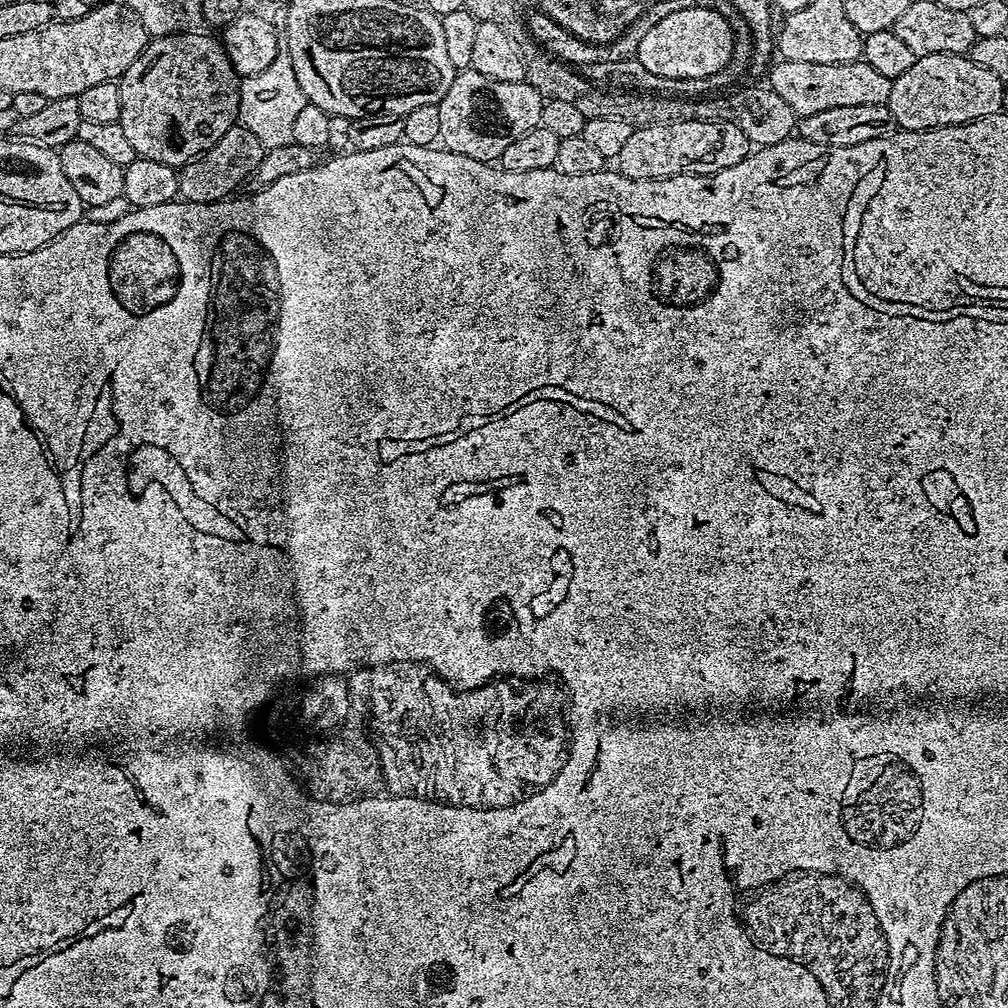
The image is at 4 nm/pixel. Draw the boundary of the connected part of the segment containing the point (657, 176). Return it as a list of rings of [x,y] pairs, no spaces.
[[[675,120],[673,124],[645,124],[633,127],[629,140],[614,158],[615,171],[631,180],[665,180],[671,176],[709,176],[718,170],[738,166],[748,157],[750,143],[746,134],[734,121]]]

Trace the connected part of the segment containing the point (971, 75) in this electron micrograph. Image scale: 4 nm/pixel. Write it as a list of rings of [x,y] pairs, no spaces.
[[[955,52],[930,54],[919,57],[906,74],[892,81],[887,105],[897,129],[925,132],[931,128],[965,124],[1001,111],[1005,90],[1005,81],[1000,80],[998,74],[986,70],[986,66],[978,66],[971,55]]]

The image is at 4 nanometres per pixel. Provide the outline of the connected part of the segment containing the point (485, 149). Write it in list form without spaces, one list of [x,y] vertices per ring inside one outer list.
[[[457,71],[454,82],[450,82],[450,90],[446,90],[440,99],[438,115],[442,130],[439,143],[454,154],[492,164],[499,161],[502,150],[506,150],[514,138],[522,138],[526,130],[540,127],[544,101],[538,90],[524,80],[498,82],[494,78],[486,78],[486,74]]]

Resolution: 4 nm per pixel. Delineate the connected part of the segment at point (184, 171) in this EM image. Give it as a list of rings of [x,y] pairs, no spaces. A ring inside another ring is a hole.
[[[233,124],[214,146],[210,146],[210,150],[195,156],[190,163],[179,169],[179,199],[189,204],[216,204],[220,200],[229,199],[237,191],[235,188],[251,177],[254,166],[262,162],[265,151],[262,142],[258,142],[258,138],[254,138],[254,134],[250,134],[250,130],[246,130],[243,124]]]

